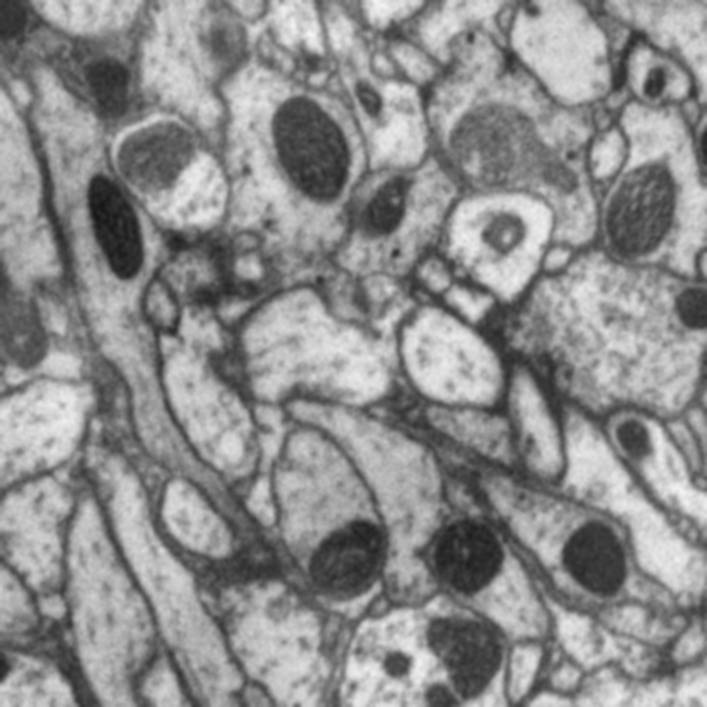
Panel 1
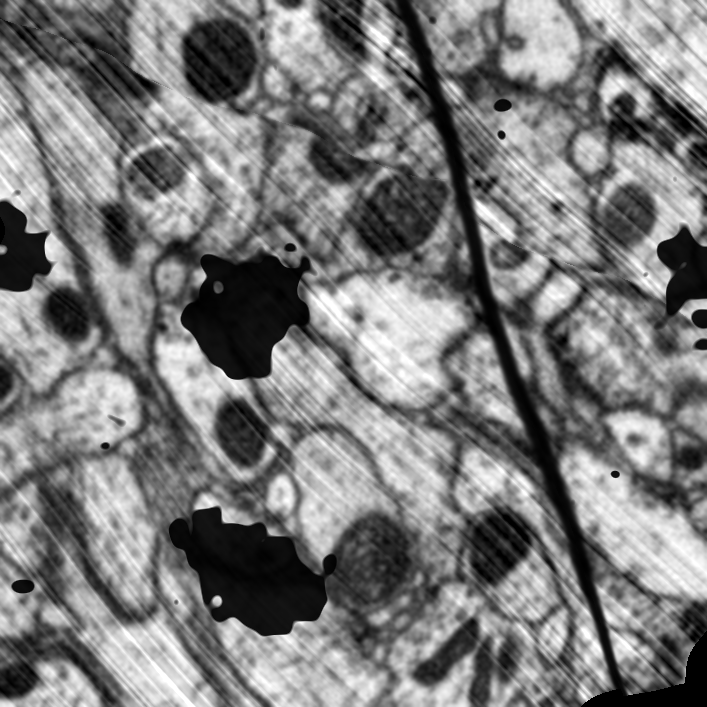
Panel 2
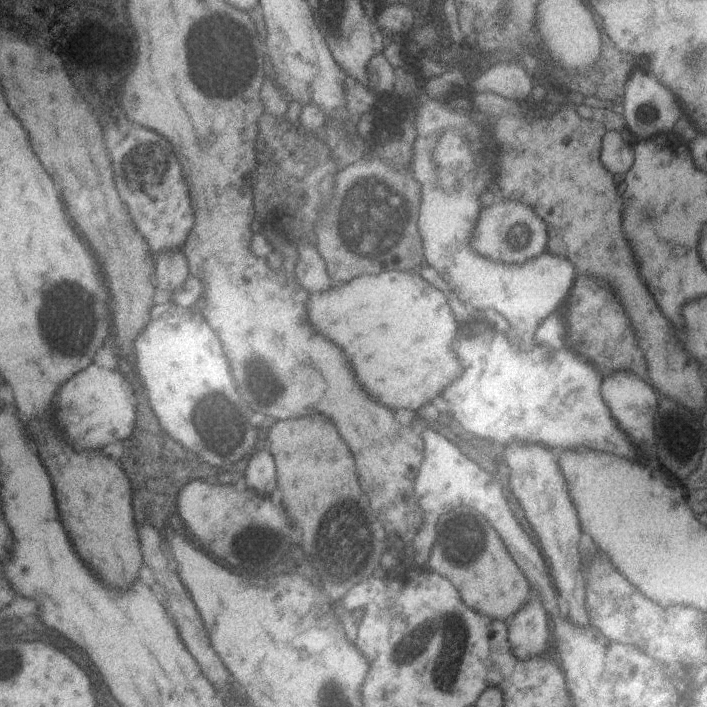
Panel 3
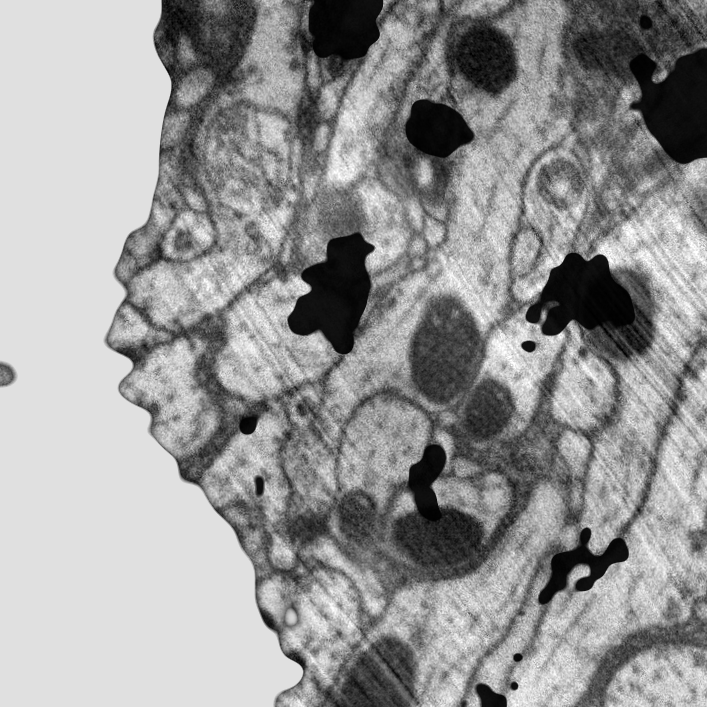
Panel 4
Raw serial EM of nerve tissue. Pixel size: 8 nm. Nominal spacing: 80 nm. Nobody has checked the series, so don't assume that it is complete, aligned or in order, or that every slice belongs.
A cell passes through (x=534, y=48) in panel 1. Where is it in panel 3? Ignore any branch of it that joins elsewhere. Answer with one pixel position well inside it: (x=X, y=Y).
(x=569, y=33)

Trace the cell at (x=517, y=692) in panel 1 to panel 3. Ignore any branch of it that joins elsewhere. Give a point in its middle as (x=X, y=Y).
(x=528, y=634)

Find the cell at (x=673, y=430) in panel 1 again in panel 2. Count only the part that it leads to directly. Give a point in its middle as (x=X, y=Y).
(x=692, y=468)

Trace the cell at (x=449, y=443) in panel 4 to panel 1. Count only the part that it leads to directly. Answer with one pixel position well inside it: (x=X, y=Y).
(x=261, y=502)

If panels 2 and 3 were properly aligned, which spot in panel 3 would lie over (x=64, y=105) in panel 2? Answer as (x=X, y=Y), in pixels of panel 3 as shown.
(x=47, y=92)

